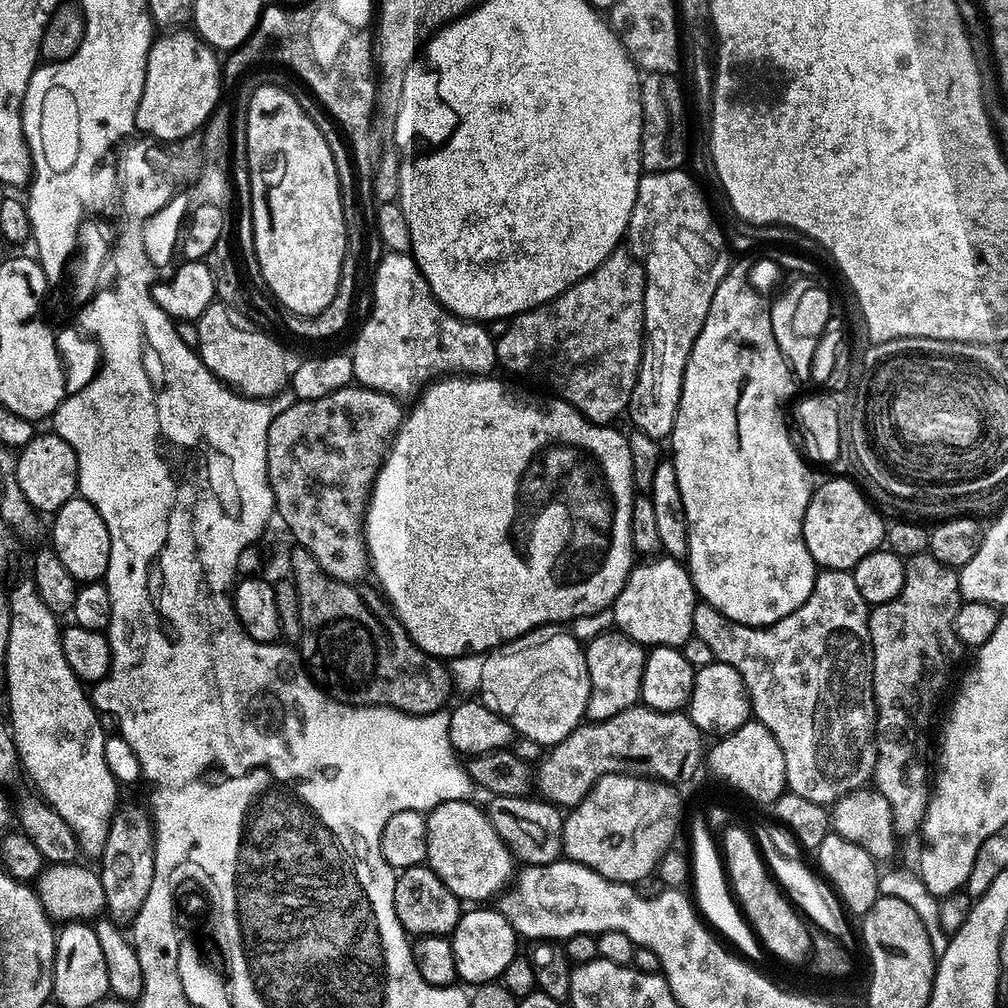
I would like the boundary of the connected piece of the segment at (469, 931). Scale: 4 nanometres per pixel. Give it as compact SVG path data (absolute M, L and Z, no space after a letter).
M472 906L463 913L458 926L450 934L454 950L454 966L457 977L465 985L490 984L499 981L504 975L506 966L518 955L516 940L518 933L510 926L499 910L492 906Z

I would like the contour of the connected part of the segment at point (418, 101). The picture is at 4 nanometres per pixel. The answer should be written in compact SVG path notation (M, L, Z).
M425 43L406 70L406 78L402 82L402 106L394 121L394 139L400 149L402 163L410 166L416 164L416 160L428 160L428 156L444 152L444 148L452 144L456 132L460 132L460 124L464 124L460 112L456 112L452 100L440 92L440 68L436 68L432 61L432 48Z

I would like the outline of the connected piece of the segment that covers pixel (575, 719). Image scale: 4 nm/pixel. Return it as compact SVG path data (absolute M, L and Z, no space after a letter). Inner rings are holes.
M571 631L556 632L545 640L531 640L502 644L484 656L478 699L490 710L506 718L513 733L520 735L521 732L526 739L533 740L536 744L551 746L565 740L585 719L592 689L590 674L581 641L577 640Z

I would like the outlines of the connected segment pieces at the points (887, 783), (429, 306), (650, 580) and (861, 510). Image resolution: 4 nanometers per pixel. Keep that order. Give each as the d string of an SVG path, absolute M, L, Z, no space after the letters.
M926 551L917 556L907 557L904 565L904 585L894 598L885 604L877 604L868 614L868 633L872 643L872 694L876 697L876 771L874 773L874 788L886 798L892 811L892 821L896 824L897 833L912 832L921 827L924 822L924 812L928 808L930 799L930 776L924 773L924 768L920 763L924 760L924 747L928 744L928 727L932 724L932 715L936 712L936 707L940 704L940 699L944 696L944 691L948 688L948 679L952 676L952 667L956 664L956 651L961 651L960 639L956 636L956 631L952 629L954 618L958 614L962 603L960 595L960 577L957 569L947 568L938 558L934 558L931 552Z
M388 252L381 258L376 268L376 281L372 284L372 313L361 326L356 341L350 347L350 355L352 374L357 385L385 392L404 402L411 401L425 385L437 378L449 374L459 374L464 378L484 378L498 364L496 341L490 338L487 327L480 322L462 320L443 308L432 295L426 278L420 273L420 267L411 255L403 252Z
M664 554L633 567L611 609L616 619L615 627L641 646L683 649L685 642L694 635L692 623L697 603L696 588L687 567L679 559Z
M848 478L836 479L840 480L815 485L804 515L804 541L821 569L851 570L866 554L877 551L885 543L886 524L880 521L880 512L859 484Z

